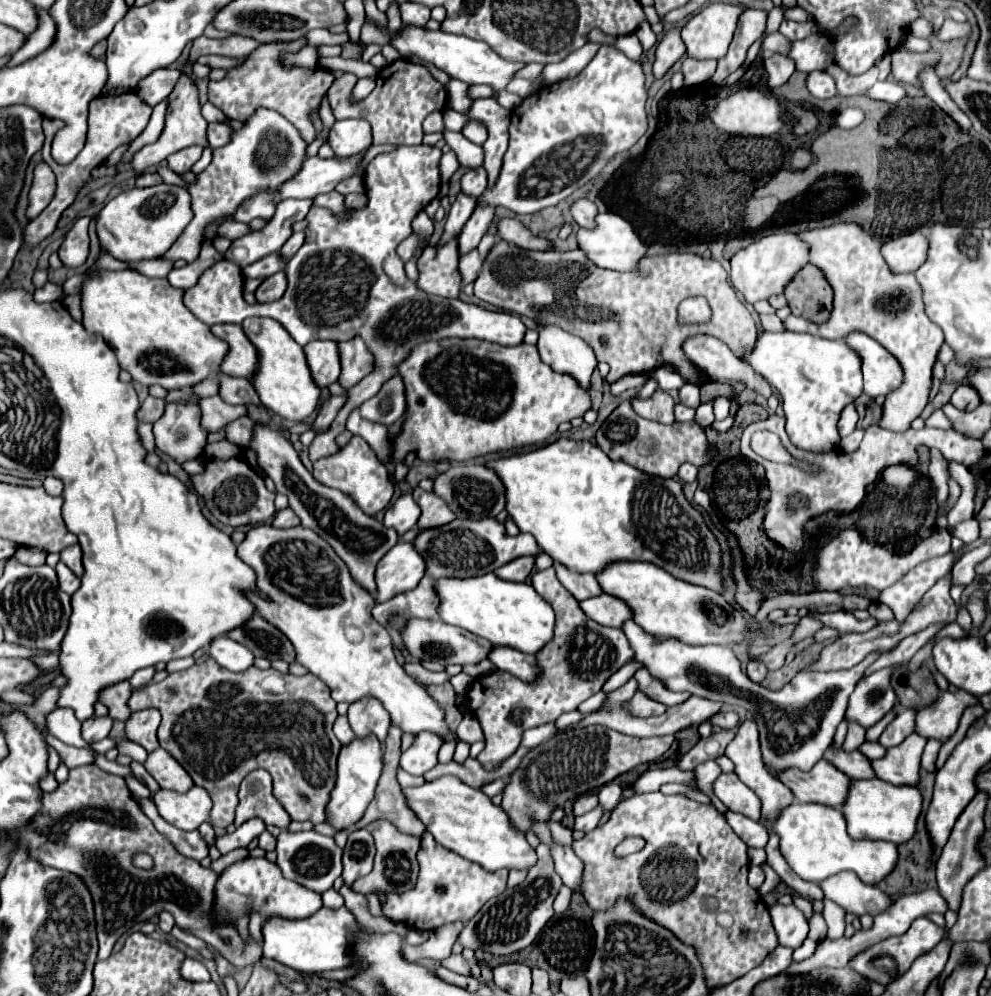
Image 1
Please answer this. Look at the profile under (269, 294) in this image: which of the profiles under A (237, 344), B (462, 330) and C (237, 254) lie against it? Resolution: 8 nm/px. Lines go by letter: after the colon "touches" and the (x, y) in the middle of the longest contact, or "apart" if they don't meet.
A: apart
B: touches (282, 294)
C: apart

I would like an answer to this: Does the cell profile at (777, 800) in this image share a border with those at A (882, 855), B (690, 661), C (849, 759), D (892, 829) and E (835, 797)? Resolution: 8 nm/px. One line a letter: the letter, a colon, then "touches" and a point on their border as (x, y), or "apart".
A: touches (779, 812)
B: touches (760, 748)
C: apart
D: apart
E: touches (786, 787)

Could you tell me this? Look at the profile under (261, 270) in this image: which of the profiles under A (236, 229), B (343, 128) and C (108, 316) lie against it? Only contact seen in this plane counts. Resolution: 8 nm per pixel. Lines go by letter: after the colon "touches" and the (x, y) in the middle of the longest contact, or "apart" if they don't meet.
A: apart
B: apart
C: apart

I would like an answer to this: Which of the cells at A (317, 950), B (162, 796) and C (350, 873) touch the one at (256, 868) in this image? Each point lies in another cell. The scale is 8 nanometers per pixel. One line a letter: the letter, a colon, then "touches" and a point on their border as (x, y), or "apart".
A: touches (294, 918)
B: apart
C: apart

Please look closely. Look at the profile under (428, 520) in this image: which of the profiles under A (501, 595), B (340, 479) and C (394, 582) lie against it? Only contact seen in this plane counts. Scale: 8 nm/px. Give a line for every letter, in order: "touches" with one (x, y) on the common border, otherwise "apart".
A: apart
B: apart
C: apart

